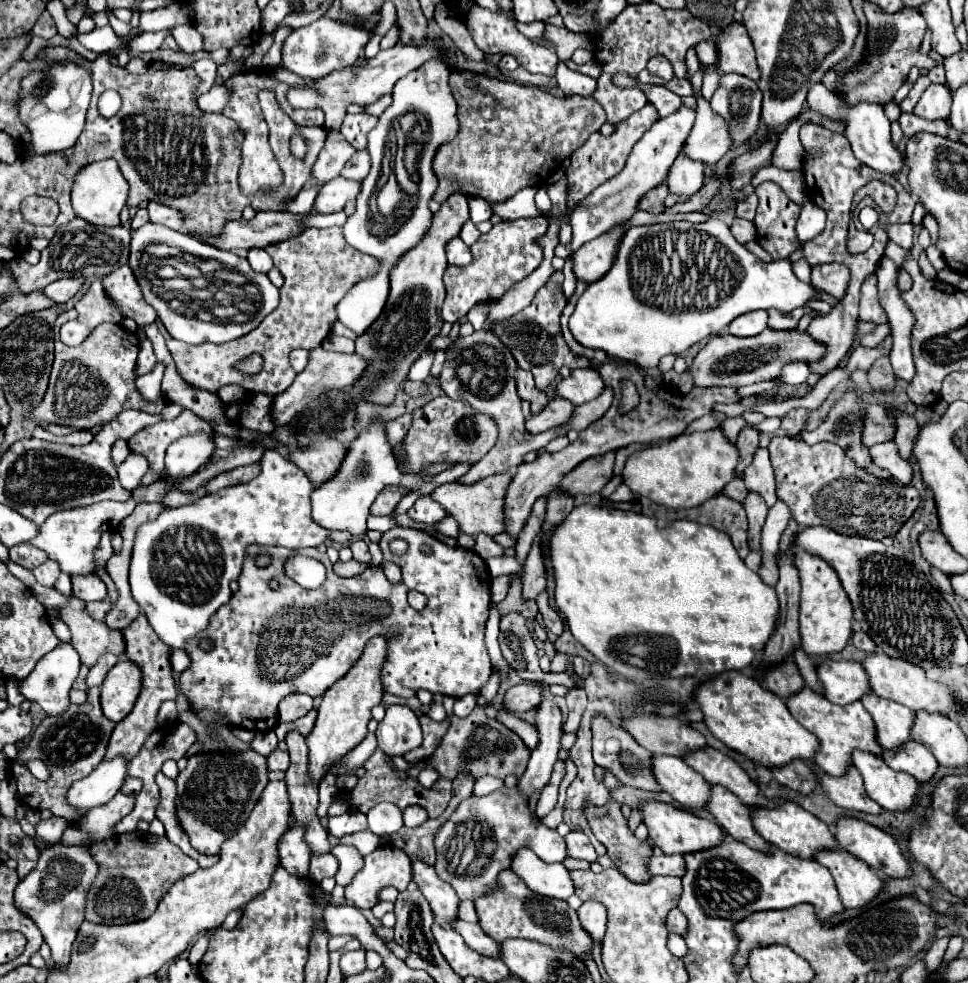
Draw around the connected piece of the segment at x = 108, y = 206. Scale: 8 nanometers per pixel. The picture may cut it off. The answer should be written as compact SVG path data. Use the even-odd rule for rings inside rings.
M103 160L103 162L93 162L85 166L77 176L75 176L75 186L71 192L71 202L77 218L83 218L85 222L93 226L119 226L119 212L127 202L129 186L127 180L123 178L119 166L115 160Z

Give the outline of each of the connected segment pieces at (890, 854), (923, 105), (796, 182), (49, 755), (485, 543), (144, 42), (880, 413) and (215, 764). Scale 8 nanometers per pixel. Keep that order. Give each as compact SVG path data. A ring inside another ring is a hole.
M841 818L835 824L835 838L837 838L837 842L839 842L839 846L843 850L847 850L855 858L867 862L871 868L881 870L889 878L911 878L913 876L911 862L901 854L901 848L897 844L897 840L893 836L889 836L887 832L883 832L883 830L879 830L879 828L863 822L863 820Z
M931 84L917 102L913 114L925 120L945 120L949 118L949 108L951 108L951 92L943 84Z
M767 166L767 168L763 168L763 170L759 170L755 174L751 184L759 186L759 184L763 184L767 180L779 184L793 202L801 204L803 200L807 200L805 178L803 178L803 174L799 170L783 170L783 168L777 168L777 166Z
M93 688L93 692L87 692L87 702L85 704L71 704L67 714L63 718L45 718L31 734L31 740L27 742L27 748L19 752L17 760L21 762L11 762L11 772L17 780L19 786L19 802L33 808L33 810L49 810L53 816L65 818L69 824L77 826L79 820L87 814L87 810L77 810L67 804L67 790L71 788L73 782L85 778L91 774L91 770L103 760L111 732L115 724L103 716L101 706L99 706L99 688ZM41 758L49 770L51 778L41 782L35 780L33 774L23 766L25 760Z
M477 534L477 538L475 538L475 552L483 558L483 560L487 560L487 558L491 558L491 556L503 556L503 546L499 546L491 536L487 536L487 534Z
M163 30L163 32L143 32L139 38L133 40L133 50L139 52L151 52L157 50L165 44L165 38L171 34L171 30Z
M873 402L867 406L867 422L863 426L863 444L873 446L895 438L895 420L883 410L881 404Z
M249 750L241 754L195 754L189 758L185 770L177 776L175 810L183 832L189 836L191 846L201 854L219 854L221 844L231 838L241 824L249 818L255 802L265 790L267 778L265 756Z

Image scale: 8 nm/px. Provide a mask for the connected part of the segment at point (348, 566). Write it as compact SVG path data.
M349 560L349 562L335 562L335 566L333 566L335 574L337 574L337 576L343 576L343 578L357 576L357 574L361 574L365 568L367 568L367 566L359 564L359 562L355 562L355 560Z

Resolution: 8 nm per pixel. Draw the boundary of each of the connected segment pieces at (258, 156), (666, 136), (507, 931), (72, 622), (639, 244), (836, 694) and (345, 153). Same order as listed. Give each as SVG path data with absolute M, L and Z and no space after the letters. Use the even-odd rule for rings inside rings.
M257 68L257 70L247 70L241 74L231 76L229 80L225 80L225 86L231 90L229 102L225 104L225 108L221 110L223 116L233 118L239 124L239 130L245 134L245 142L242 144L242 163L239 170L239 185L243 194L247 196L267 195L275 193L275 188L283 182L283 172L275 159L274 154L269 150L267 144L267 122L263 118L259 100L257 100L257 92L263 88L271 88L277 94L277 100L281 102L281 108L291 116L293 122L297 124L305 124L305 126L323 126L323 110L313 108L313 110L297 110L287 102L287 92L289 92L289 84L281 84L275 78L271 78L271 74L275 72L275 68Z
M681 106L677 112L673 112L667 118L659 118L645 134L643 138L635 144L625 168L621 174L617 174L615 178L611 178L607 184L601 184L597 190L593 190L581 206L577 206L573 212L569 212L571 216L572 235L571 243L567 246L558 244L554 250L554 255L559 258L569 258L573 252L579 250L581 244L597 238L599 234L607 232L611 226L629 220L635 212L637 212L637 204L639 200L657 184L663 182L663 174L667 174L667 170L671 168L671 164L675 162L687 134L693 128L693 120L695 120L695 108L689 106Z
M503 870L503 874L499 874L499 890L477 898L475 906L481 928L499 944L509 938L525 938L557 950L569 950L579 960L585 960L593 950L593 940L579 924L577 912L571 910L565 900L547 898L527 890L527 884L513 870Z
M69 596L69 602L59 610L59 618L69 626L71 644L85 666L91 668L97 658L107 652L117 654L123 660L123 634L111 630L105 622L93 620L85 610L85 602L77 596Z
M633 226L625 232L611 270L603 276L603 280L597 280L585 288L583 296L577 300L575 312L569 318L569 330L581 346L603 350L611 358L633 362L639 368L653 372L649 376L659 380L661 374L657 374L657 368L663 356L681 354L699 340L707 336L717 336L737 316L769 308L791 312L795 308L807 306L807 302L811 300L817 300L817 288L797 280L789 260L775 260L771 264L765 264L755 254L747 252L743 246L737 244L737 248L733 248L733 264L729 264L729 268L723 268L723 272L731 272L731 290L727 290L725 286L725 298L717 308L663 312L657 306L643 306L647 304L647 286L649 296L655 296L653 280L657 276L661 278L661 268L665 262L665 232L667 230L661 230L661 226ZM651 262L659 262L659 266L651 266ZM643 270L647 270L645 278Z
M825 662L817 668L817 674L829 702L851 704L871 692L867 672L859 662Z
M329 132L327 142L313 166L313 178L319 184L329 182L331 178L339 176L347 160L355 154L355 148L339 134L339 132Z

